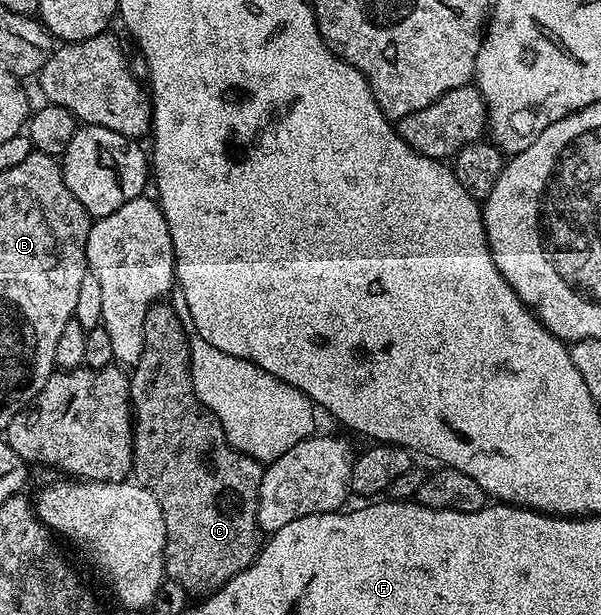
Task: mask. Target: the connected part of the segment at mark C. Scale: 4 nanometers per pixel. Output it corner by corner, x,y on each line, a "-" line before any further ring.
159,301
152,304
148,309
148,313
144,315
144,345
140,353
140,361
134,364
129,372
130,410
134,416
134,470
132,475
136,482
144,489
148,489
148,493
152,493
152,497
156,497
156,501
160,501
160,509
164,513
164,525
166,526
166,548
164,549
164,557
166,558
165,578
180,584
186,590
187,596
205,597
213,595
225,583
232,581
232,577
236,577
236,573
248,569
248,565
258,556
260,550
260,539
258,543
258,535
260,536
258,498
260,497
260,481
262,480
264,467
258,460
237,451
226,440
226,434
216,417
216,413
212,413
212,409
208,409
202,404
200,397
196,397
194,386
192,385
192,373
190,372
188,327
184,322
183,316
179,315
174,312
174,307
170,304
170,301

